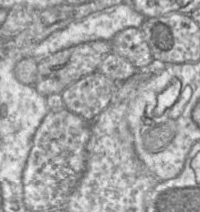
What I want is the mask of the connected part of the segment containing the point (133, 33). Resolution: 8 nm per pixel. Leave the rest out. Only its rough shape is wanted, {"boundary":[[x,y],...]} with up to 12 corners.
{"boundary":[[140,28],[111,40],[112,52],[138,70],[154,58]]}

